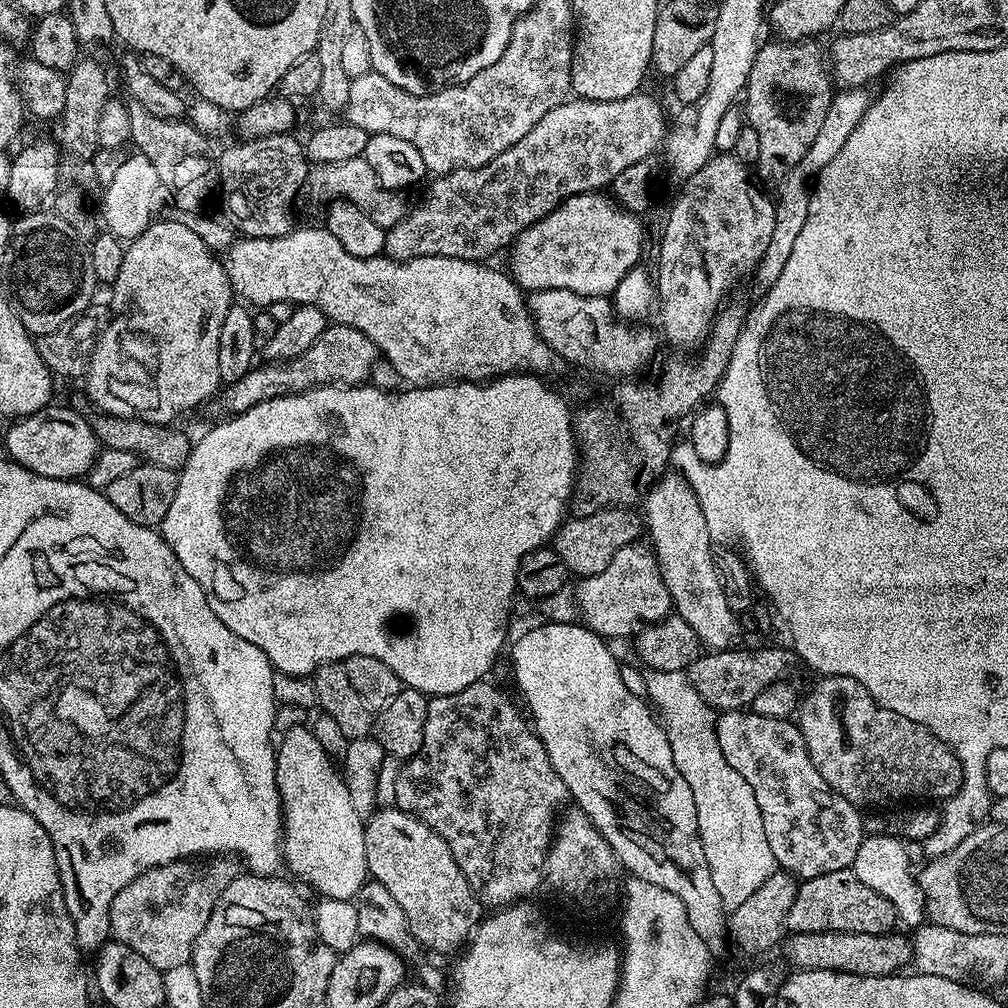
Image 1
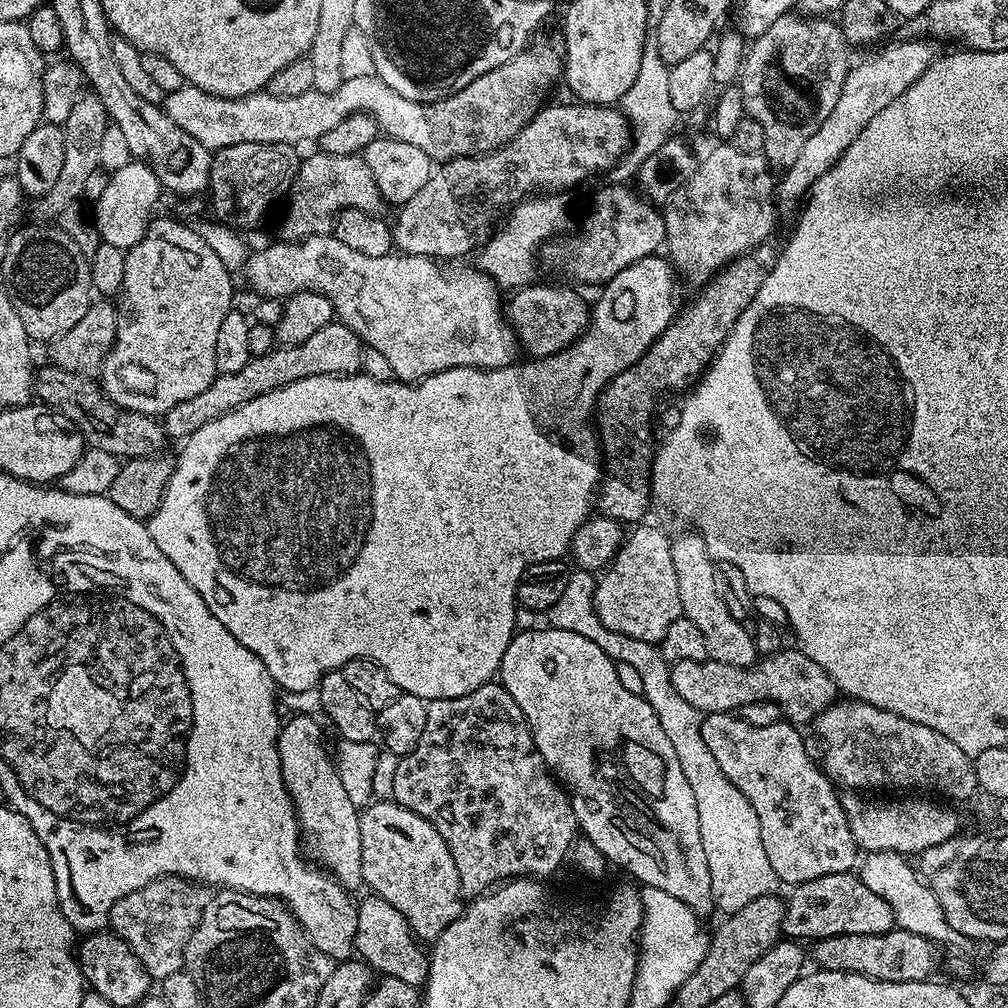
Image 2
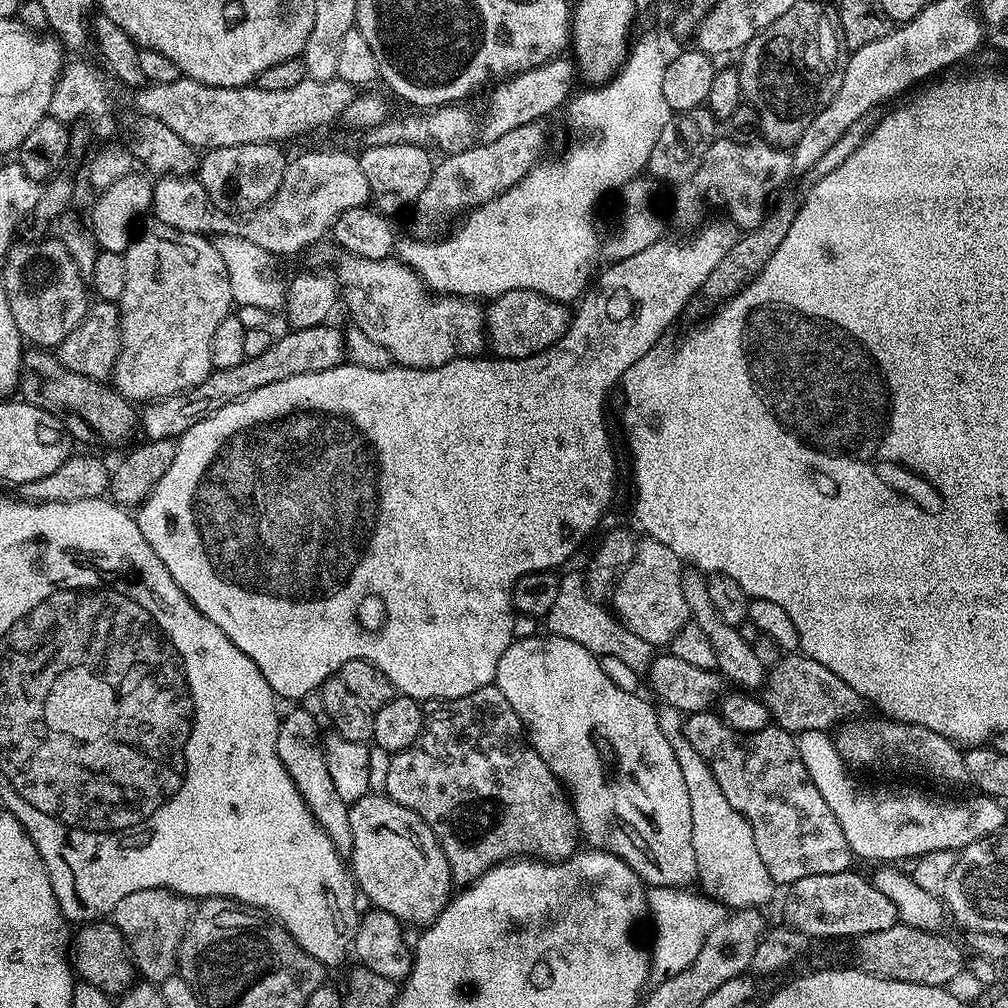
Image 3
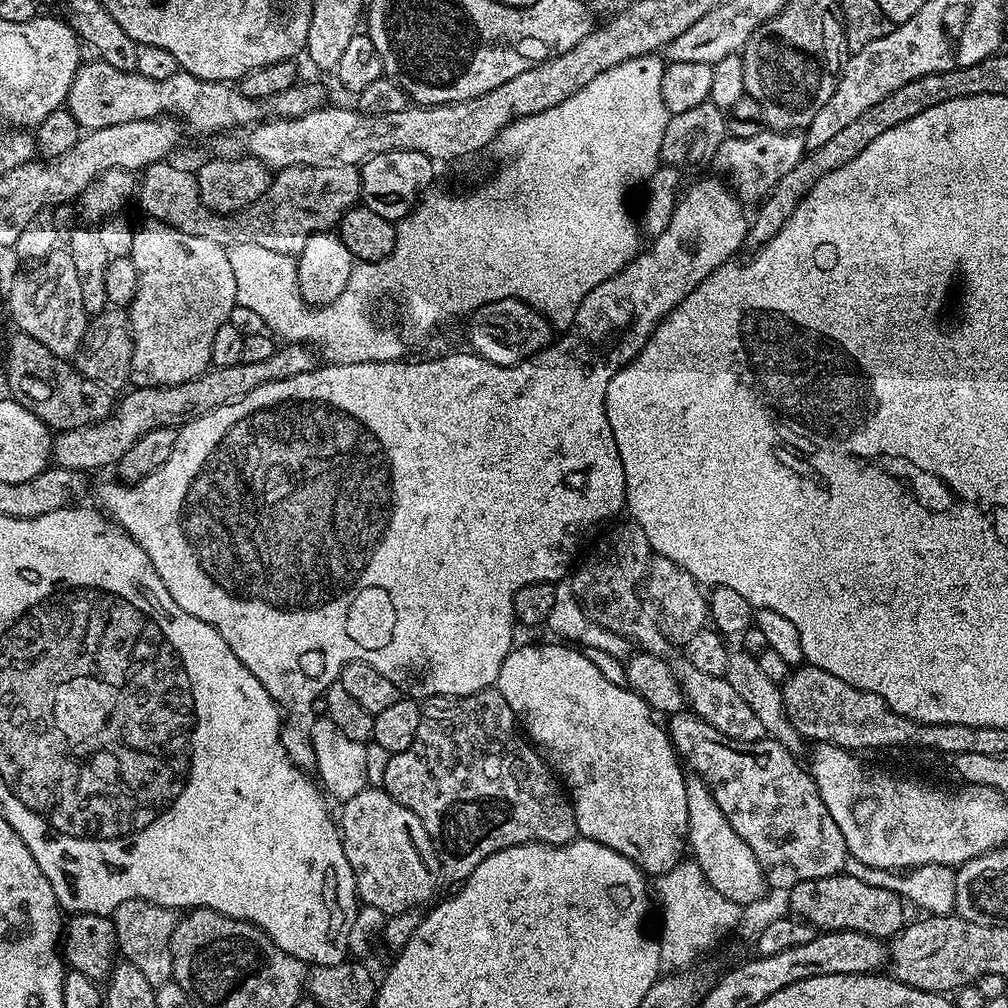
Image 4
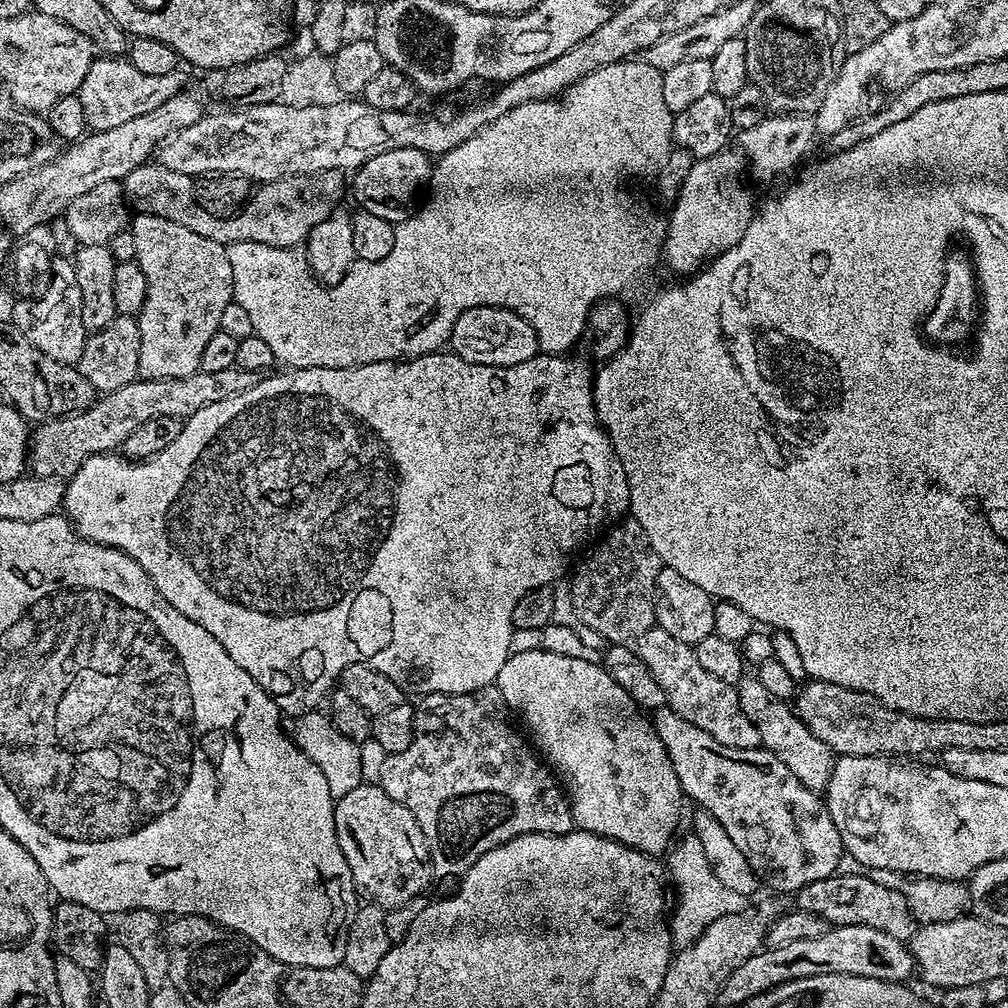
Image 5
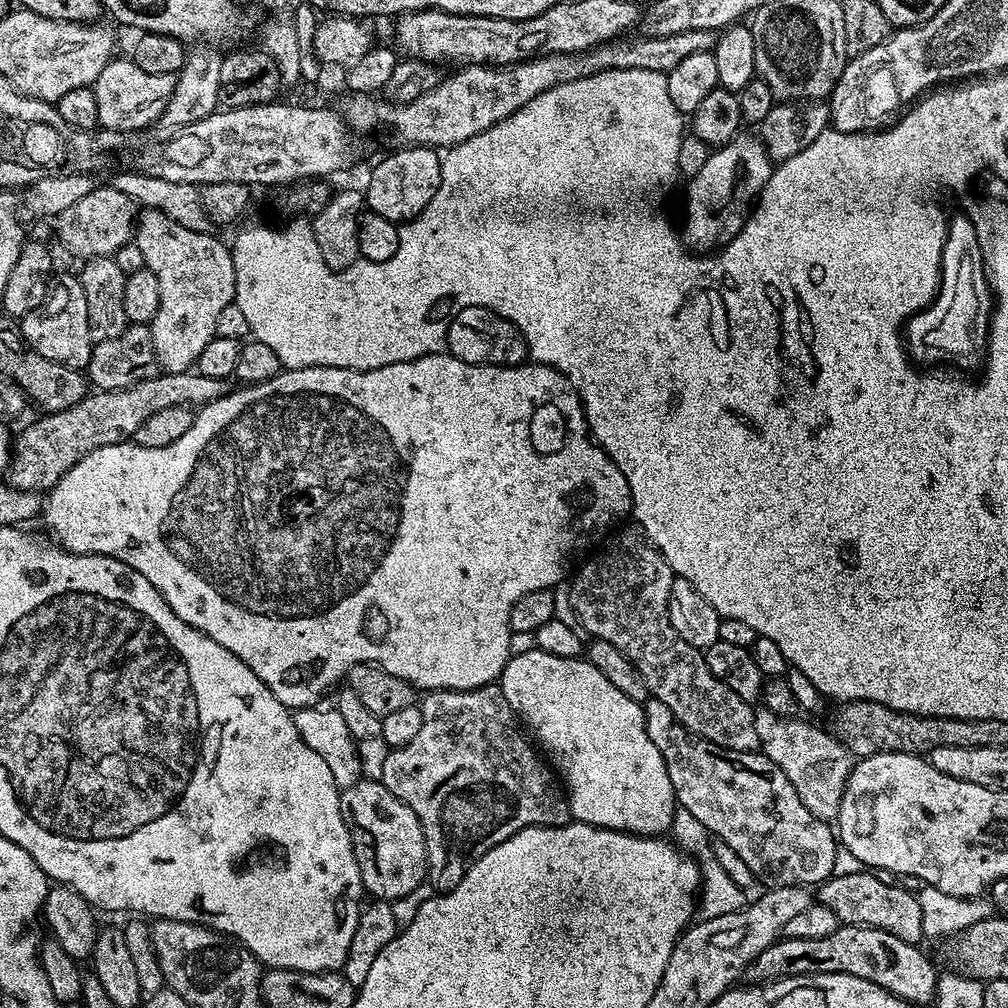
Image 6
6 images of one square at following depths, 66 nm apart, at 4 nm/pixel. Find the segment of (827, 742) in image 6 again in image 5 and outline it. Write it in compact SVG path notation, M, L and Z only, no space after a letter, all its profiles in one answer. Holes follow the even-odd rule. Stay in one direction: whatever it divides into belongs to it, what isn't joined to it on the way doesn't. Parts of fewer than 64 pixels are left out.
M746 674L735 685L738 702L742 702L742 710L750 722L758 729L758 738L763 747L769 748L794 773L794 778L802 782L812 792L823 793L830 782L834 754L822 738L814 738L810 730L796 717L795 707L789 701L779 700L762 686L756 674Z

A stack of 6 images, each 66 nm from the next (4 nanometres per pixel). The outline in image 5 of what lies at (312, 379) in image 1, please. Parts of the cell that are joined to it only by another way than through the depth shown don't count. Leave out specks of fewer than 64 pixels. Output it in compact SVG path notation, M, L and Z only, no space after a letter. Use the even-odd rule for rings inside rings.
M238 367L230 370L214 370L213 372L198 371L186 378L166 378L165 380L138 378L134 382L130 382L130 386L122 386L122 390L103 393L91 407L82 412L75 412L72 416L62 416L58 420L43 421L37 427L40 429L37 432L35 429L30 436L31 475L67 482L91 456L103 456L123 449L126 438L130 438L130 434L134 434L134 430L138 430L138 426L142 426L142 422L150 422L150 418L159 416L184 420L198 414L198 410L206 410L206 406L214 406L214 402L226 402L226 398L246 394L246 390L259 384L261 379L261 373L247 372Z

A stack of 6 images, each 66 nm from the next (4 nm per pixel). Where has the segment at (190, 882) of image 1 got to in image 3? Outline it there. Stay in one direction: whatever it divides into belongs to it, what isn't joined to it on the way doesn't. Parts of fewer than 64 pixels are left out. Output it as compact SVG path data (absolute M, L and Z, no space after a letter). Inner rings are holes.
M165 888L138 890L134 894L126 894L126 898L118 902L110 917L111 923L122 934L135 971L139 975L141 972L147 983L159 986L177 971L180 943L192 920L193 911L194 904L189 897L167 892Z

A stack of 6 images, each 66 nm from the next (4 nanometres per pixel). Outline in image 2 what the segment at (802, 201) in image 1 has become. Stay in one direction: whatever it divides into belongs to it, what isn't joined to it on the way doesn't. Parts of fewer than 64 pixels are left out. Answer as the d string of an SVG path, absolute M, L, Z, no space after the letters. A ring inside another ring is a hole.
M907 39L900 40L897 44L885 43L876 50L881 52L866 57L857 68L856 65L849 67L848 77L842 86L842 94L838 94L834 110L830 110L826 122L822 122L822 126L818 126L818 130L814 130L814 134L806 138L806 143L802 145L802 151L799 152L794 166L783 169L781 176L784 177L781 180L779 177L775 185L774 196L781 209L796 207L799 209L816 180L822 174L826 174L826 170L835 166L840 155L850 146L850 142L854 142L854 138L858 138L858 134L862 134L862 130L870 126L870 118L886 110L886 106L890 106L894 98L902 95L936 60L938 49L931 39Z

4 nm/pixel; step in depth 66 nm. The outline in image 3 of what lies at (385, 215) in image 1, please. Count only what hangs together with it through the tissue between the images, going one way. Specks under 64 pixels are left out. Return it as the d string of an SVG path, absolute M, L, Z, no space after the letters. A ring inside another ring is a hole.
M304 152L301 156L291 157L286 170L282 174L282 186L258 210L247 213L243 218L213 208L208 203L206 190L199 179L191 175L161 175L152 184L151 215L166 226L174 226L174 230L182 230L186 234L198 234L215 238L218 236L241 236L246 242L254 242L254 246L262 246L262 250L273 258L279 256L296 256L303 248L319 242L323 236L331 233L334 222L346 210L363 208L370 200L370 186L366 186L366 174L362 174L359 155L351 156L348 152Z

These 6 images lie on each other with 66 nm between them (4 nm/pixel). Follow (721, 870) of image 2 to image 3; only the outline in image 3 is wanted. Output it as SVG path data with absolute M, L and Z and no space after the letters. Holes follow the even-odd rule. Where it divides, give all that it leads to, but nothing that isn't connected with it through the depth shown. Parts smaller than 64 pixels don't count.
M576 572L564 574L560 579L557 601L544 617L545 629L551 635L569 638L570 641L578 642L578 646L586 646L586 650L590 650L598 658L604 655L617 657L635 672L647 673L652 665L653 644L646 642L646 638L638 638L634 630L626 627L607 607L604 609L600 604L603 603L597 602L590 595L581 573L580 576ZM664 706L657 711L656 717L666 742L670 742L674 750L674 758L678 758L682 782L686 782L686 791L690 793L690 826L694 856L698 858L698 884L704 887L701 888L703 895L728 910L763 909L763 904L770 903L772 895L778 892L778 885L770 878L766 866L762 866L758 846L754 846L754 830L728 801L708 763L686 738L684 716L679 710Z

